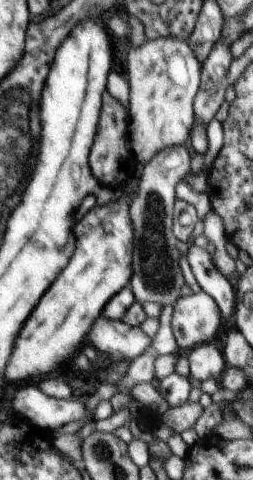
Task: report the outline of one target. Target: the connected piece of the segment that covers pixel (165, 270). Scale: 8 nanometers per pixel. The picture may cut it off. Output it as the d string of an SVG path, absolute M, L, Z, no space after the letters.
M172 145L162 149L160 153L156 153L156 157L152 157L144 166L144 173L142 173L138 193L134 195L132 201L129 201L130 219L134 225L134 251L132 257L132 278L130 279L130 286L135 301L146 303L158 303L160 306L174 306L178 301L180 291L184 287L184 275L179 267L179 256L181 252L178 251L176 243L178 239L172 233L172 222L174 219L174 202L176 201L176 185L180 181L185 181L187 173L190 169L191 152L182 145Z

